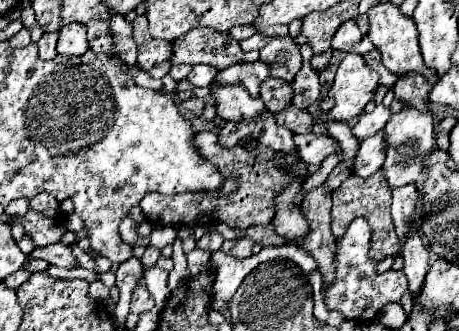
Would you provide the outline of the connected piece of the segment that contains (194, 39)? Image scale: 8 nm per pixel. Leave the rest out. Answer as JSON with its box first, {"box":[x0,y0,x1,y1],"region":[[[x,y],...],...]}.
{"box":[173,28,259,70],"region":[[[193,28],[173,42],[173,64],[213,64],[219,70],[241,62],[255,62],[259,51],[243,52],[233,36],[213,28]]]}

